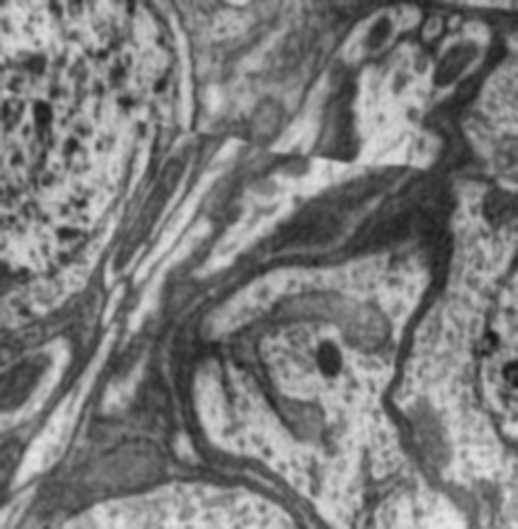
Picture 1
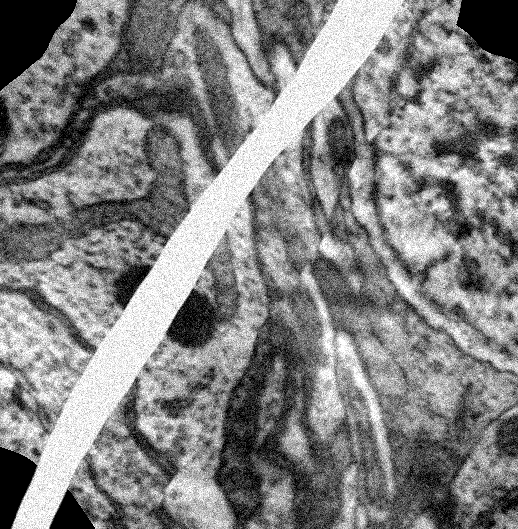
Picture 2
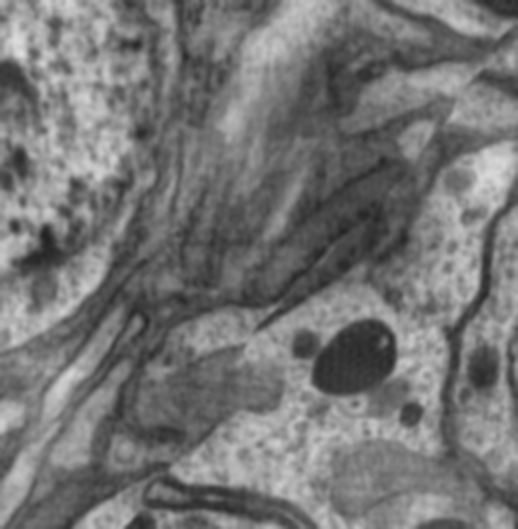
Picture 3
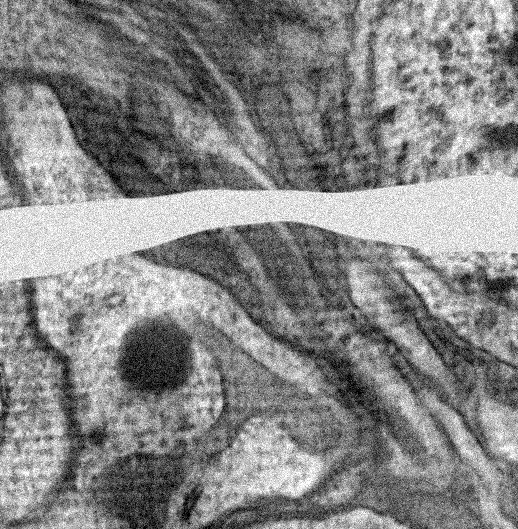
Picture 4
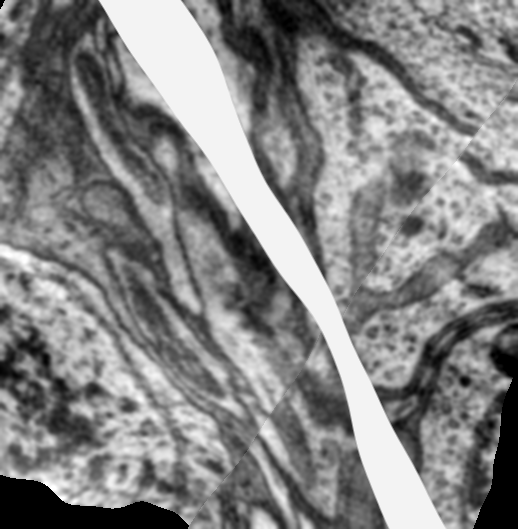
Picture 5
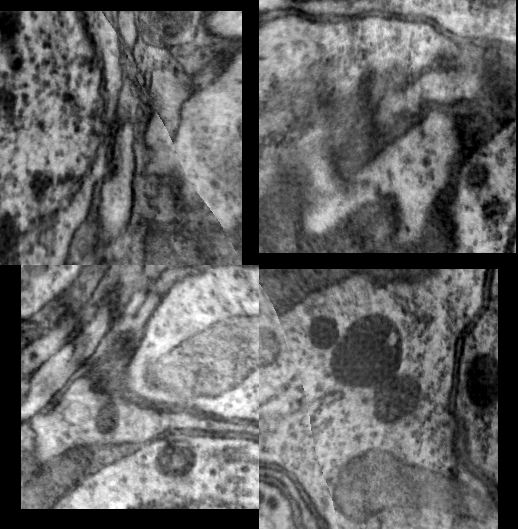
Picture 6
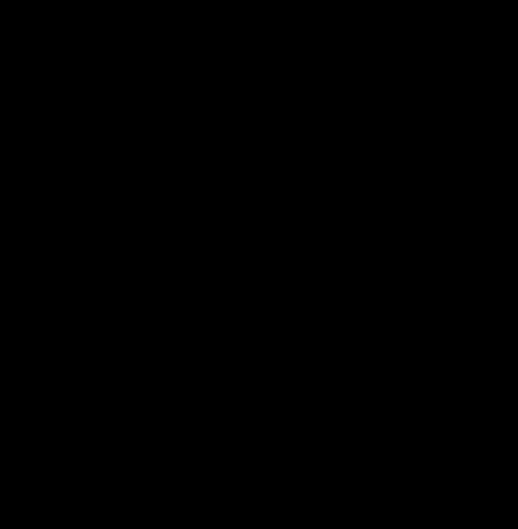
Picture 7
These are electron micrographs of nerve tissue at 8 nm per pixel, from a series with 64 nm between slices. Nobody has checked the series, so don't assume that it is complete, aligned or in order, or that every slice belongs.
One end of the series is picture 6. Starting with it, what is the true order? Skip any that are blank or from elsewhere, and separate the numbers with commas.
6, 3, 4, 2, 5, 1

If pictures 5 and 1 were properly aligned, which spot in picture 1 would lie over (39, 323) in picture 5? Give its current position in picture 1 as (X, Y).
(94, 131)

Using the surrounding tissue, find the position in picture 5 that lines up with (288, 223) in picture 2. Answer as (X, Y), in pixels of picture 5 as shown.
(250, 328)

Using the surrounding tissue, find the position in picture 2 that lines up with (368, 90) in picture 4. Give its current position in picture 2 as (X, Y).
(446, 304)

